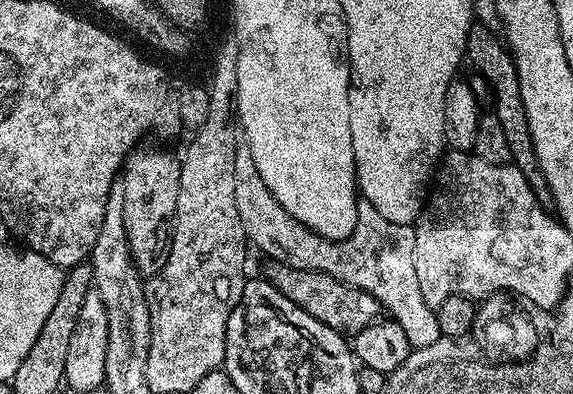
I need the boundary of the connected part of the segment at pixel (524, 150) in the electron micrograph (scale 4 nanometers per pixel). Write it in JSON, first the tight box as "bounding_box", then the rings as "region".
{"bounding_box":[464,24,553,207],"region":[[[475,24],[470,27],[470,35],[466,41],[466,52],[464,55],[467,63],[478,69],[478,74],[490,85],[490,90],[494,93],[494,106],[492,113],[496,120],[500,120],[500,129],[504,131],[504,137],[508,139],[508,152],[510,162],[528,180],[532,192],[540,205],[553,207],[552,192],[544,180],[541,170],[538,168],[536,160],[536,150],[532,144],[530,129],[528,128],[528,112],[524,112],[524,100],[520,96],[520,84],[518,83],[518,73],[514,67],[514,60],[510,57],[509,51],[503,46],[501,41],[494,39],[491,27]]]}

